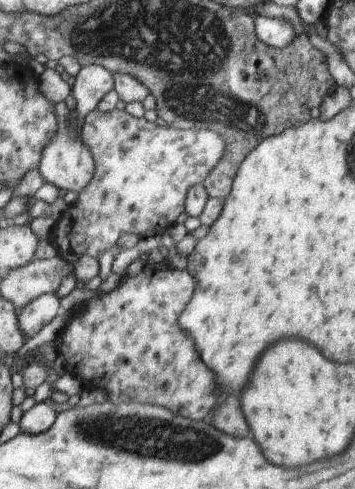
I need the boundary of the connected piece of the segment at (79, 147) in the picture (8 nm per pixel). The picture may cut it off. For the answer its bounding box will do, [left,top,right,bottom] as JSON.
[38,101,95,193]

